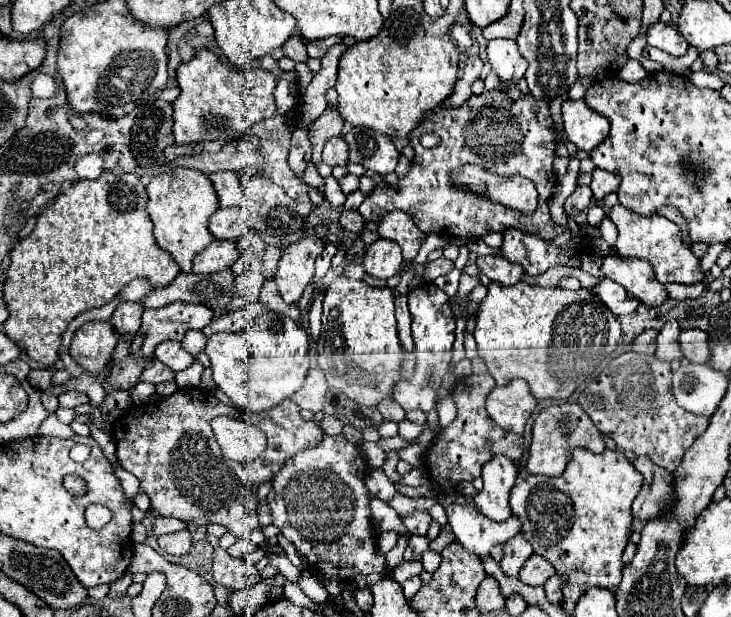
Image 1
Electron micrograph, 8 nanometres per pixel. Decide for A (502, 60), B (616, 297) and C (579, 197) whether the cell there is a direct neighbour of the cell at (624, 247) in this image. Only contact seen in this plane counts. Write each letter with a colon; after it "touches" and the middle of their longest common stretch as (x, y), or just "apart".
A: apart
B: apart
C: apart

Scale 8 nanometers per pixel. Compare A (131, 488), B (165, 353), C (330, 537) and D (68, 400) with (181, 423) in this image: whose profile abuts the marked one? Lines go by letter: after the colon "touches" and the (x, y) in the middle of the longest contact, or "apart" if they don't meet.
A: touches (133, 474)
B: apart
C: touches (294, 455)
D: apart

